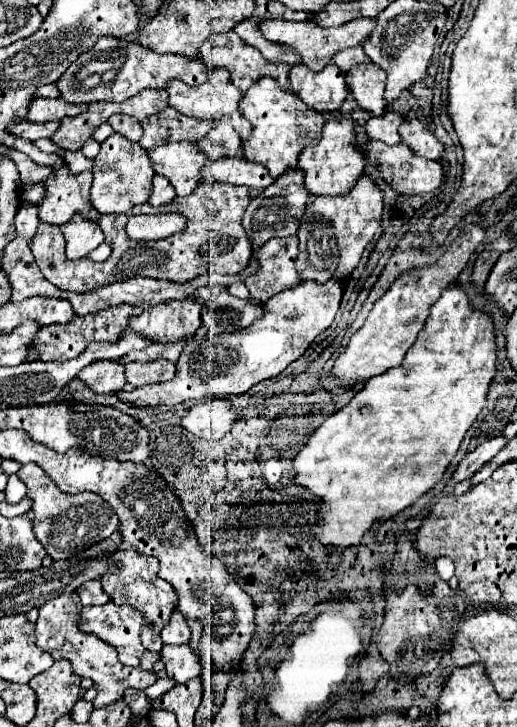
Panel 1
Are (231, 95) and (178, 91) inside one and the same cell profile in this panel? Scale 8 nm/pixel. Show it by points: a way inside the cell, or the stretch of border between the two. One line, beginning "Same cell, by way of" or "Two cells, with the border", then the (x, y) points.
Same cell, by way of (204, 91)

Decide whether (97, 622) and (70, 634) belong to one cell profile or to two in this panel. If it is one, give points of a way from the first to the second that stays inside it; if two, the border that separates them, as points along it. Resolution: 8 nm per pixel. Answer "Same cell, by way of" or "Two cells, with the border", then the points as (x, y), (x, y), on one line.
Two cells, with the border (84, 607), (79, 616), (79, 628), (83, 632), (98, 636), (107, 644), (113, 646), (119, 660), (125, 666), (140, 667)

